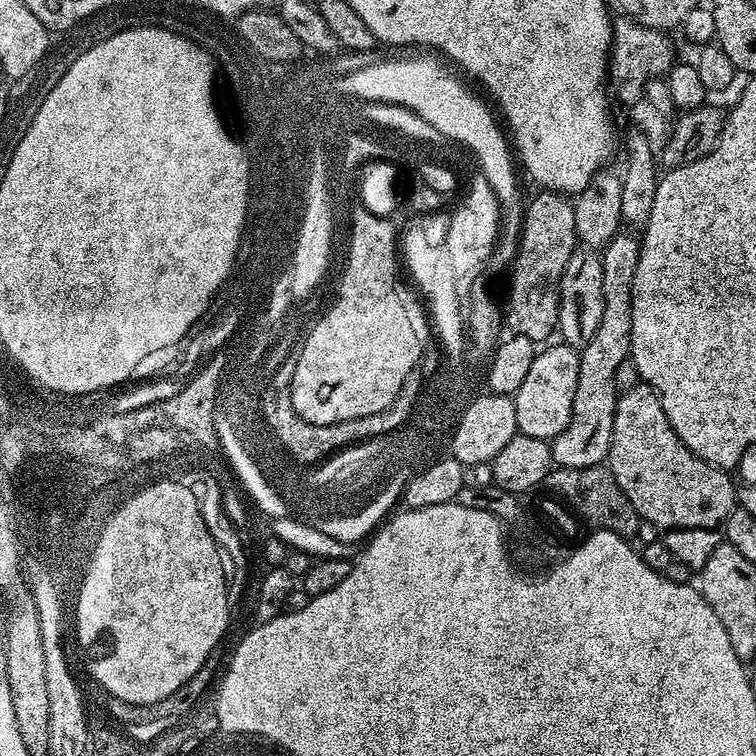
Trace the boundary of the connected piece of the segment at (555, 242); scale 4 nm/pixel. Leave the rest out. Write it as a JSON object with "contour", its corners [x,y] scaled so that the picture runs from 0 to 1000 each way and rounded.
{"contour":[[[714,251],[710,255],[692,276],[687,328],[675,354],[677,377],[672,381],[672,429],[684,443],[706,452],[720,452],[726,448],[724,444],[729,439],[731,443],[737,438],[743,362],[749,357],[749,347],[754,347],[754,336],[765,327],[765,319],[758,266],[750,258],[729,251]]]}

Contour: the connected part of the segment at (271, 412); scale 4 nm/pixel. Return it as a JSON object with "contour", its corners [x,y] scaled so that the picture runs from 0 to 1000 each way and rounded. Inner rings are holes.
{"contour":[[[376,481],[376,487],[370,487],[370,497],[365,497],[365,513],[360,513],[360,524],[354,524],[354,550],[360,550],[360,561],[365,561],[365,571],[370,571],[374,585],[382,587],[382,593],[386,593],[390,603],[399,606],[405,615],[413,616],[464,589],[478,587],[497,577],[508,575],[509,567],[517,570],[520,562],[528,562],[526,557],[536,550],[536,545],[540,545],[546,520],[550,519],[552,501],[552,493],[542,495],[542,500],[534,508],[529,529],[525,529],[524,534],[519,536],[519,541],[513,541],[513,544],[500,542],[500,548],[489,548],[458,558],[411,561],[397,552],[393,545],[384,545],[386,516],[378,516],[378,508],[386,508],[386,504],[381,500],[381,481]],[[388,548],[389,556],[386,556]]]}

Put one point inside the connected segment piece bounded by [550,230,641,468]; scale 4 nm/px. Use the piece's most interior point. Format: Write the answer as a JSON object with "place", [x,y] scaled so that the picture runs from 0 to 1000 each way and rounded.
{"place":[774,583]}

